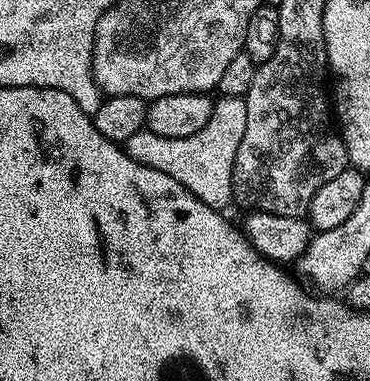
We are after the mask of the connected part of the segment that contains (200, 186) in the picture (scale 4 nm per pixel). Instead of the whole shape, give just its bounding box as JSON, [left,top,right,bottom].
[123,97,247,211]

